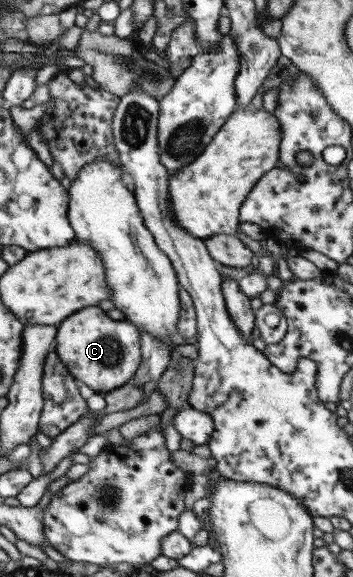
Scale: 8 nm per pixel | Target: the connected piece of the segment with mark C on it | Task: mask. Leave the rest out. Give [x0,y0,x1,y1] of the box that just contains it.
[54,306,143,395]

